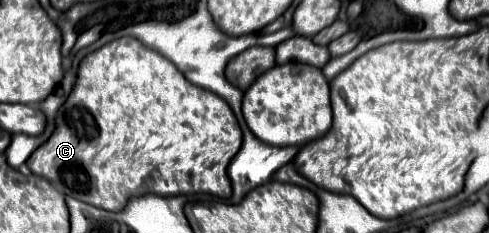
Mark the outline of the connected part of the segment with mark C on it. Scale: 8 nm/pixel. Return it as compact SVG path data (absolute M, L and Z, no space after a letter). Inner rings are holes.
M123 36L79 62L73 90L53 120L53 134L25 164L65 196L75 196L91 206L113 212L121 210L131 196L143 194L213 194L227 198L231 196L231 184L225 168L241 146L241 130L233 112L223 102L217 94L193 86L179 76L175 66L159 52L145 48L135 38Z

